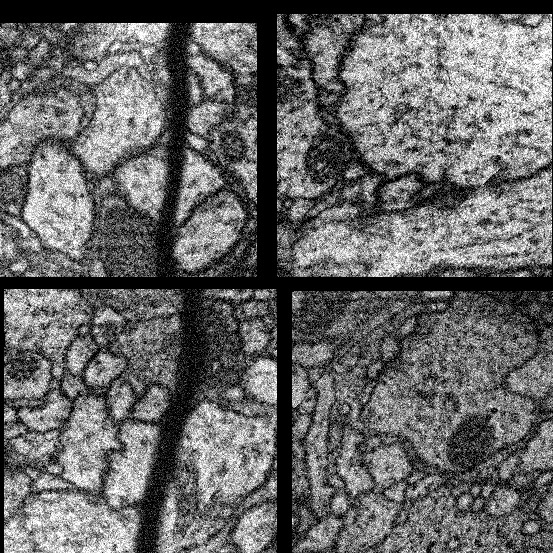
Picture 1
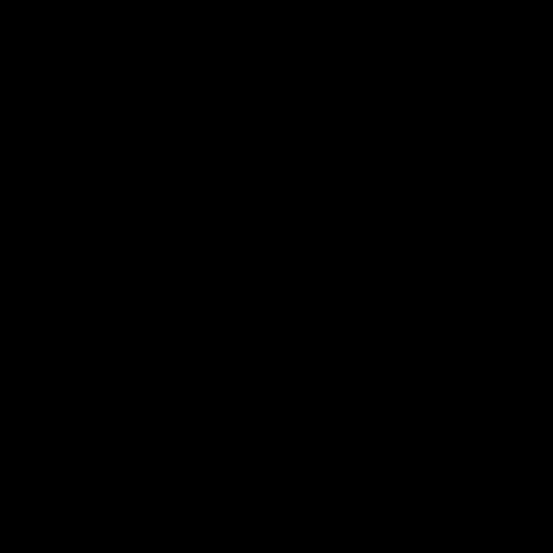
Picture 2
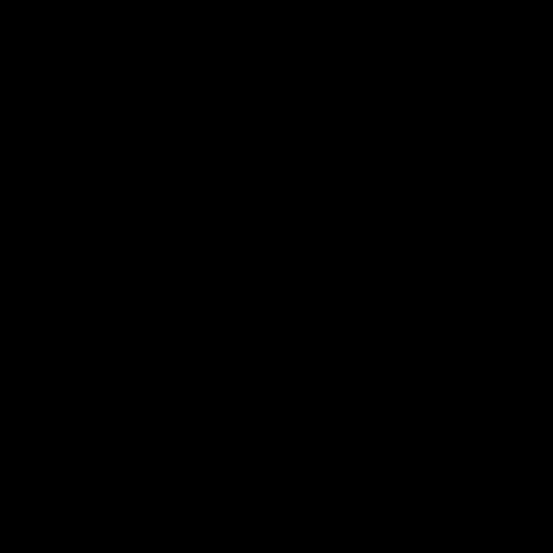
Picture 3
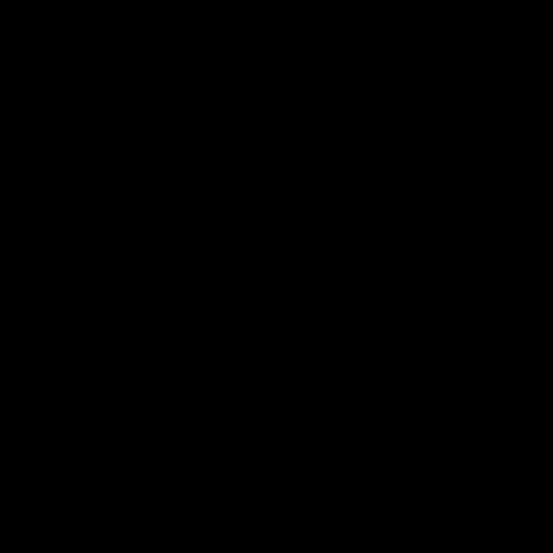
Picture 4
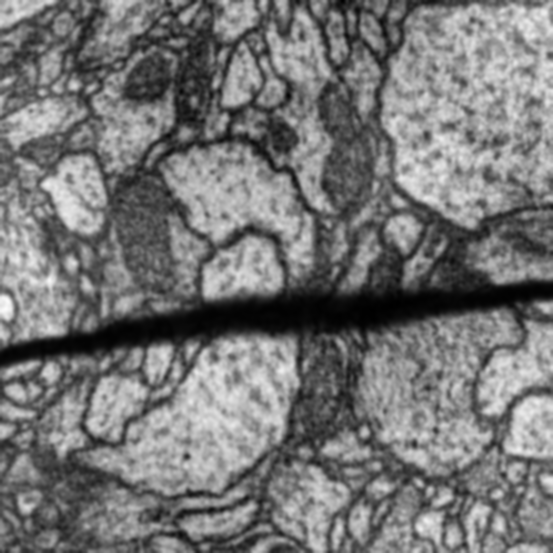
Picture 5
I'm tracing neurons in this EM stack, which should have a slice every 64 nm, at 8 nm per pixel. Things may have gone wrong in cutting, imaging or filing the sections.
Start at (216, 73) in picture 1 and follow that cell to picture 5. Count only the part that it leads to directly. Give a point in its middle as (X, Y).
(275, 90)

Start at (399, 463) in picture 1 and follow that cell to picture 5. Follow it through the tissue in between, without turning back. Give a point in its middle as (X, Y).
(349, 448)

